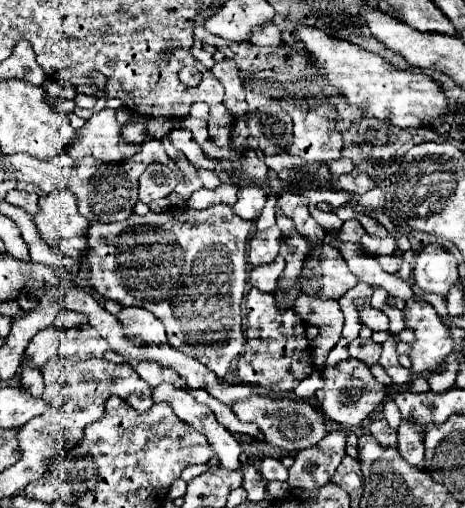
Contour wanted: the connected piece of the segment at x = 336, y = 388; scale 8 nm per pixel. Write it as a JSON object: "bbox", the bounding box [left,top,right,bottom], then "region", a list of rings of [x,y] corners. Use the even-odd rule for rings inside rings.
{"bbox":[316,359,386,427],"region":[[[358,359],[340,361],[334,367],[324,367],[320,373],[322,373],[322,379],[326,381],[326,385],[322,389],[318,389],[318,393],[316,393],[318,409],[324,413],[324,417],[328,417],[330,421],[334,421],[338,425],[344,425],[344,427],[360,425],[386,399],[386,387],[382,383],[378,383],[374,379],[374,375],[370,373],[370,369]]]}

